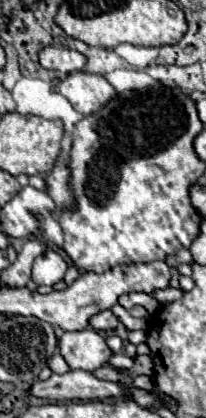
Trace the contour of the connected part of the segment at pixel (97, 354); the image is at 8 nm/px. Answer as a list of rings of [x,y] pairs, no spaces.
[[[92,328],[64,332],[58,346],[60,354],[72,370],[94,372],[96,368],[110,367],[112,352],[106,346],[104,338]]]

